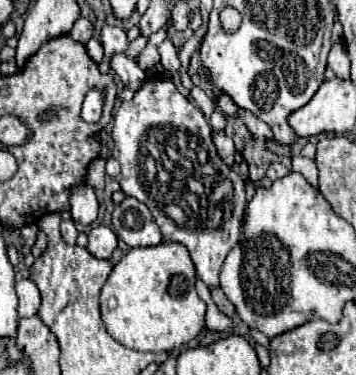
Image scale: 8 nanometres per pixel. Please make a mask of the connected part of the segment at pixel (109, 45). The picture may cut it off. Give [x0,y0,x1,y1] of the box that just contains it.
[99,24,129,56]

